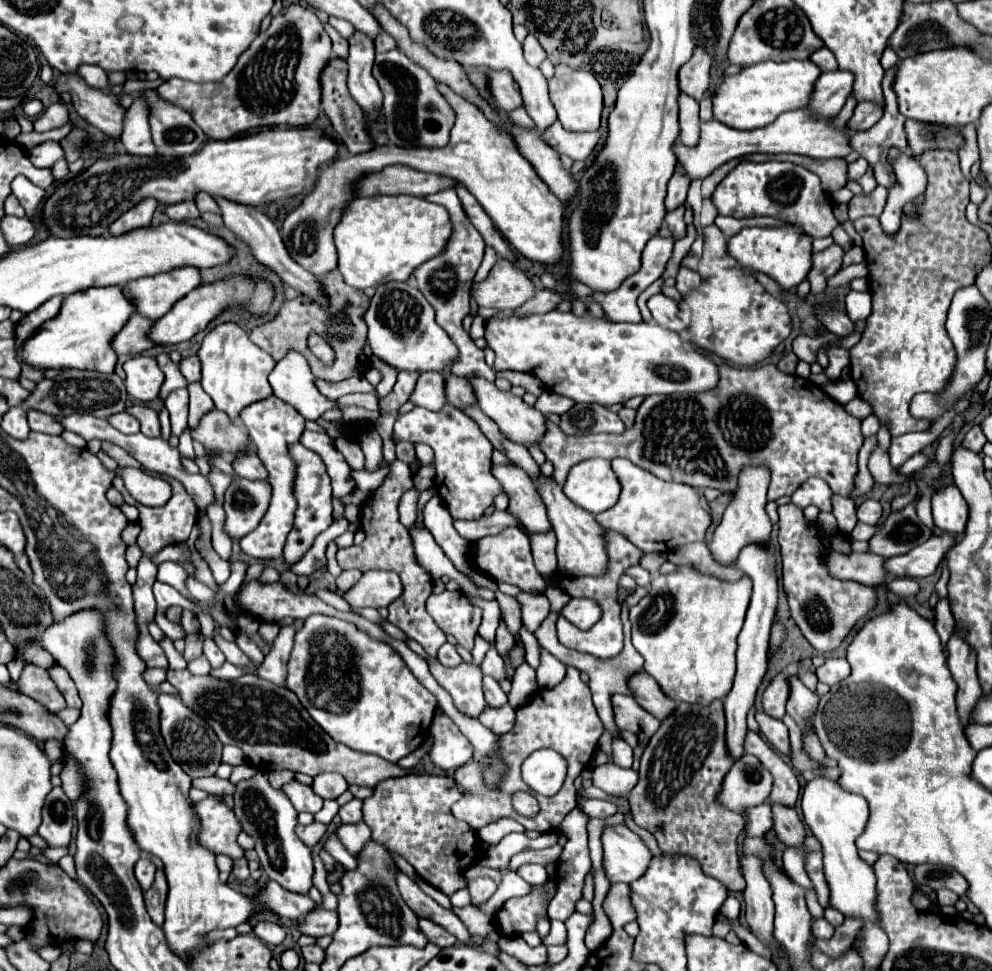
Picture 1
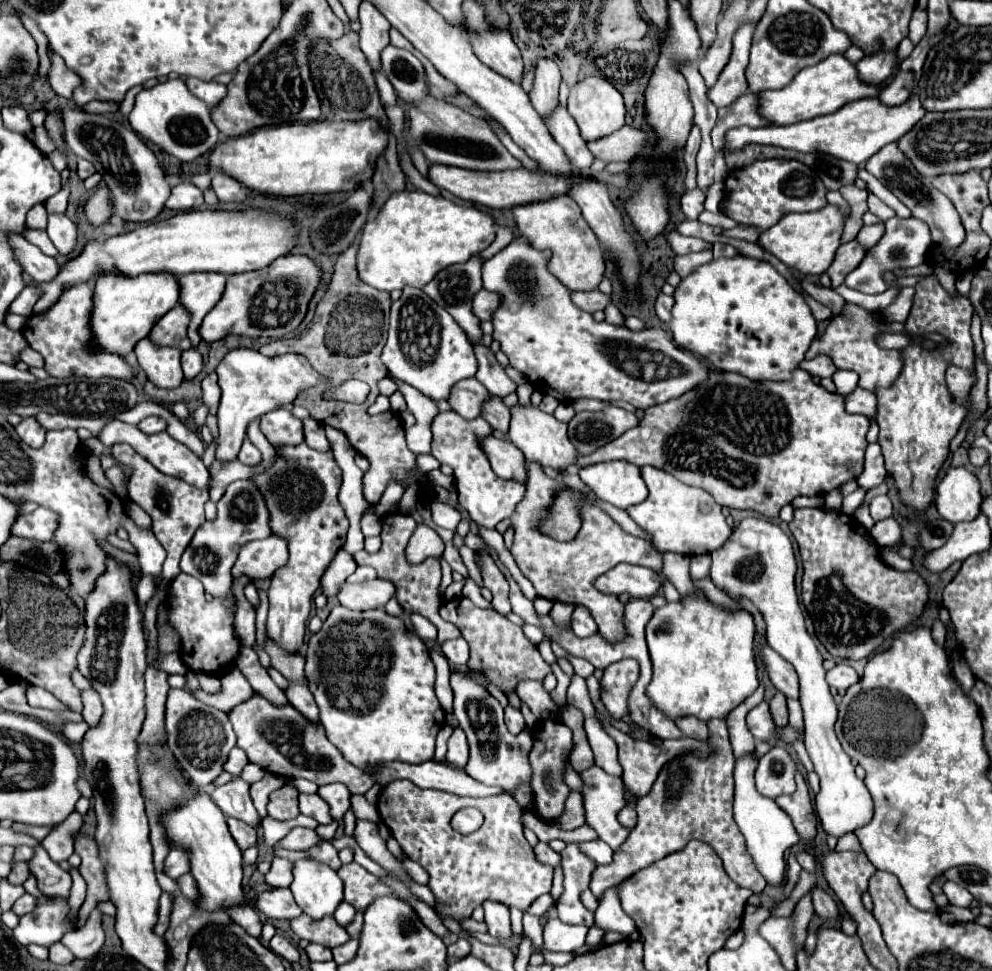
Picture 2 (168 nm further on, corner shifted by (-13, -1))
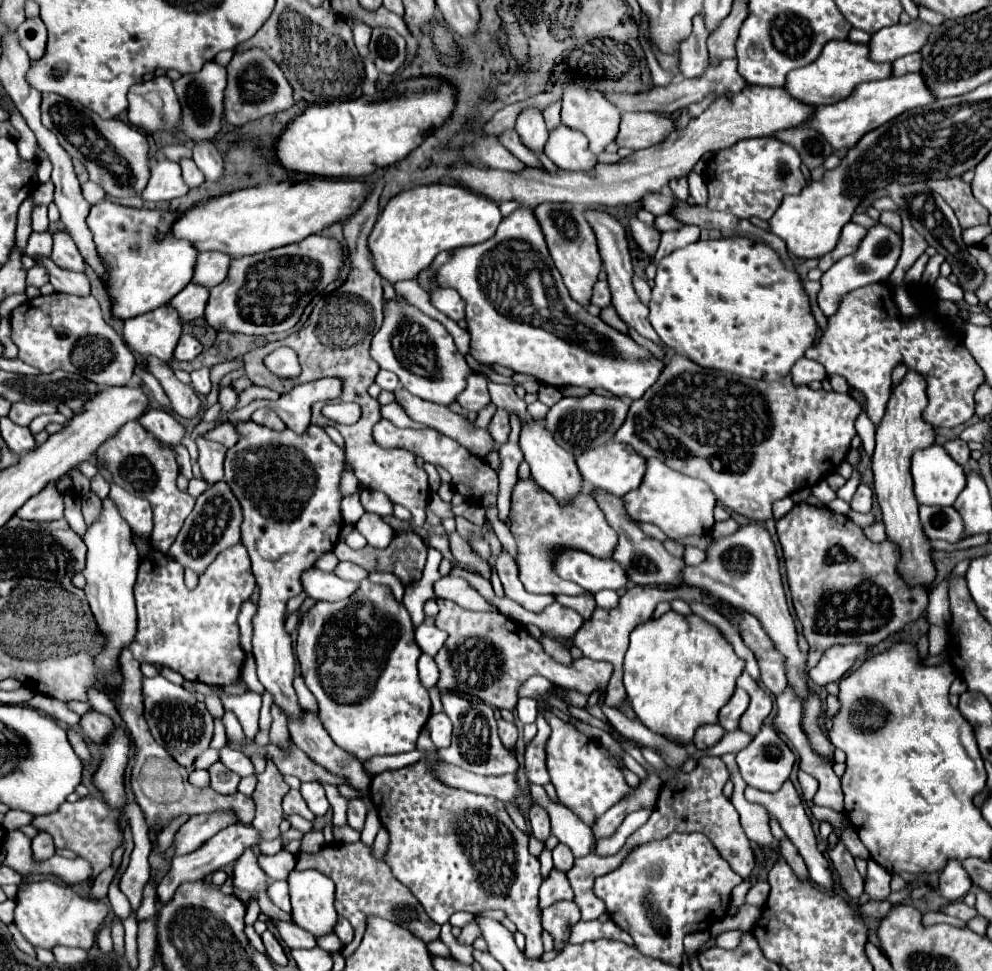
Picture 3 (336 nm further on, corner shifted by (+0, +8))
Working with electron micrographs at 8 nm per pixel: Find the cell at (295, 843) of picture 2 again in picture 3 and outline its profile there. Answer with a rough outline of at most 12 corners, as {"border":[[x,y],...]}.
{"border":[[233,824],[199,850],[175,856],[157,884],[159,904],[169,902],[181,882],[205,878],[235,862],[261,834]]}

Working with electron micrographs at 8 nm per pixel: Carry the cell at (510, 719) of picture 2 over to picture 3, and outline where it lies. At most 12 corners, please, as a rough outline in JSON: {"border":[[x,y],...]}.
{"border":[[503,718],[499,724],[499,738],[511,752],[517,750],[517,728]]}

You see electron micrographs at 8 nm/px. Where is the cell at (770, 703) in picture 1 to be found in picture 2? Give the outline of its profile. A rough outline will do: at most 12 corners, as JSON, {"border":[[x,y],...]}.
{"border":[[780,691],[770,701],[770,713],[778,727],[788,725],[786,695]]}

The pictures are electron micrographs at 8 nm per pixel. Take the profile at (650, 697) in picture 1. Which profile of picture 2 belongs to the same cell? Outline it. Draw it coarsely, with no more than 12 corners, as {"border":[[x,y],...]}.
{"border":[[678,717],[674,723],[692,739],[704,741],[706,723],[692,717]]}

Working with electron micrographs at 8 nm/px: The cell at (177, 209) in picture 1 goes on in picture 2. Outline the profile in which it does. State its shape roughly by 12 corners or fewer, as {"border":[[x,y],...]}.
{"border":[[192,183],[176,185],[168,209],[188,211],[204,205],[204,195]]}

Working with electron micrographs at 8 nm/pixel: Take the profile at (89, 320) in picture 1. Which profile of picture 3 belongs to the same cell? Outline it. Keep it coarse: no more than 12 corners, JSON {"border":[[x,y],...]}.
{"border":[[91,206],[113,314],[167,304],[199,250],[173,238],[181,210]]}

